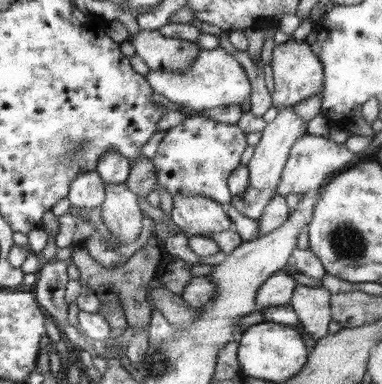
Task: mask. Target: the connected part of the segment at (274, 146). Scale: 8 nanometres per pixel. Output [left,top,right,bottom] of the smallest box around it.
[230,107,307,219]

